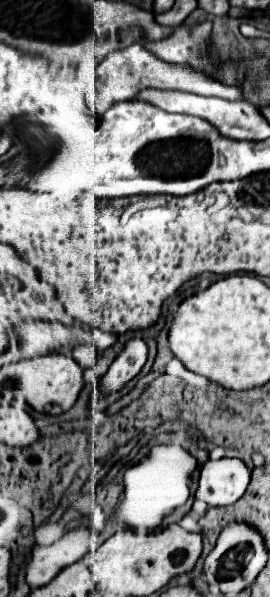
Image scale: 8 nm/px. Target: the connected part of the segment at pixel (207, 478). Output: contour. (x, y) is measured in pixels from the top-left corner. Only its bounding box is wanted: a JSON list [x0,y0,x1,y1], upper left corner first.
[196,459,250,507]

